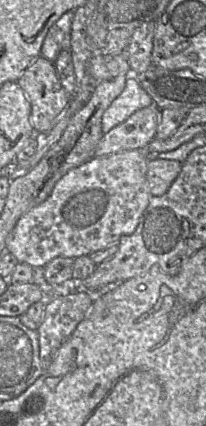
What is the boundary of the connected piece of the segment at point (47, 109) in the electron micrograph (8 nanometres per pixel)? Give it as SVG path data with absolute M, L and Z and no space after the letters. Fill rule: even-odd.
M39 56L17 83L30 102L30 122L35 133L50 130L71 100L61 85L54 63Z

